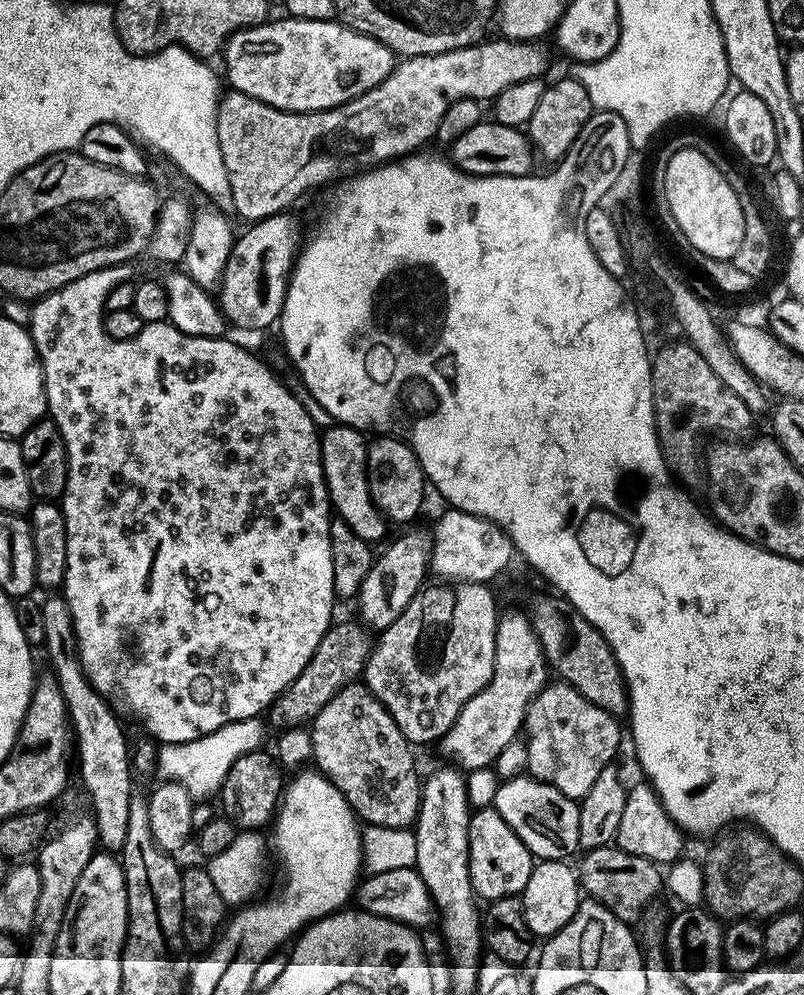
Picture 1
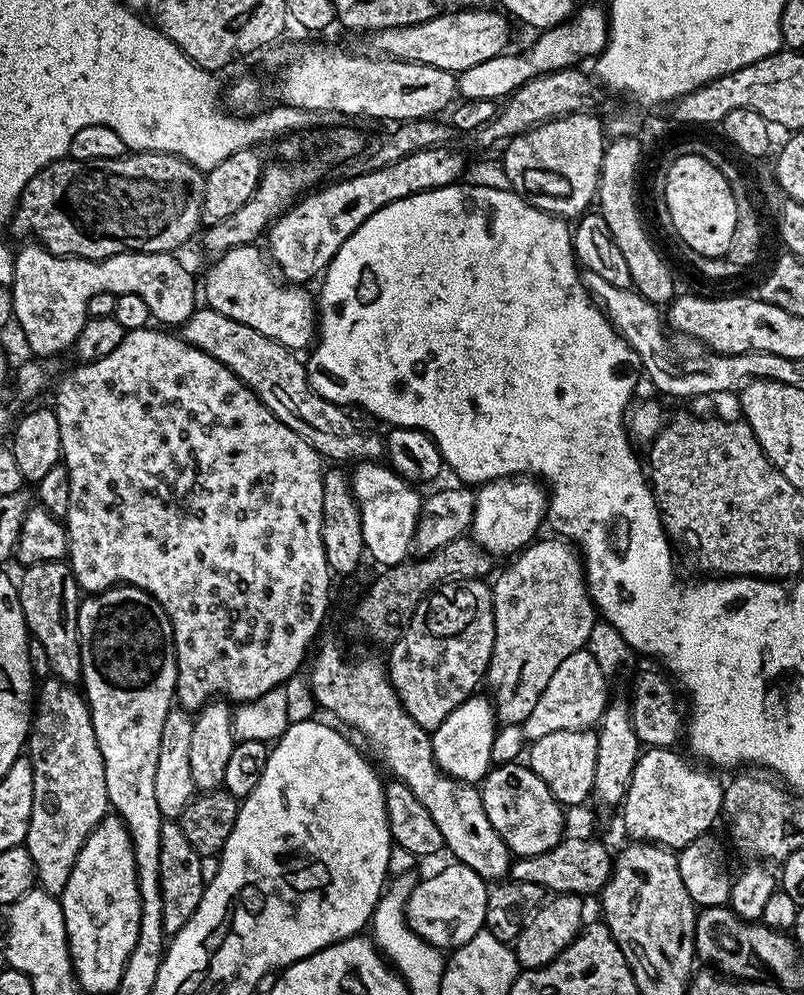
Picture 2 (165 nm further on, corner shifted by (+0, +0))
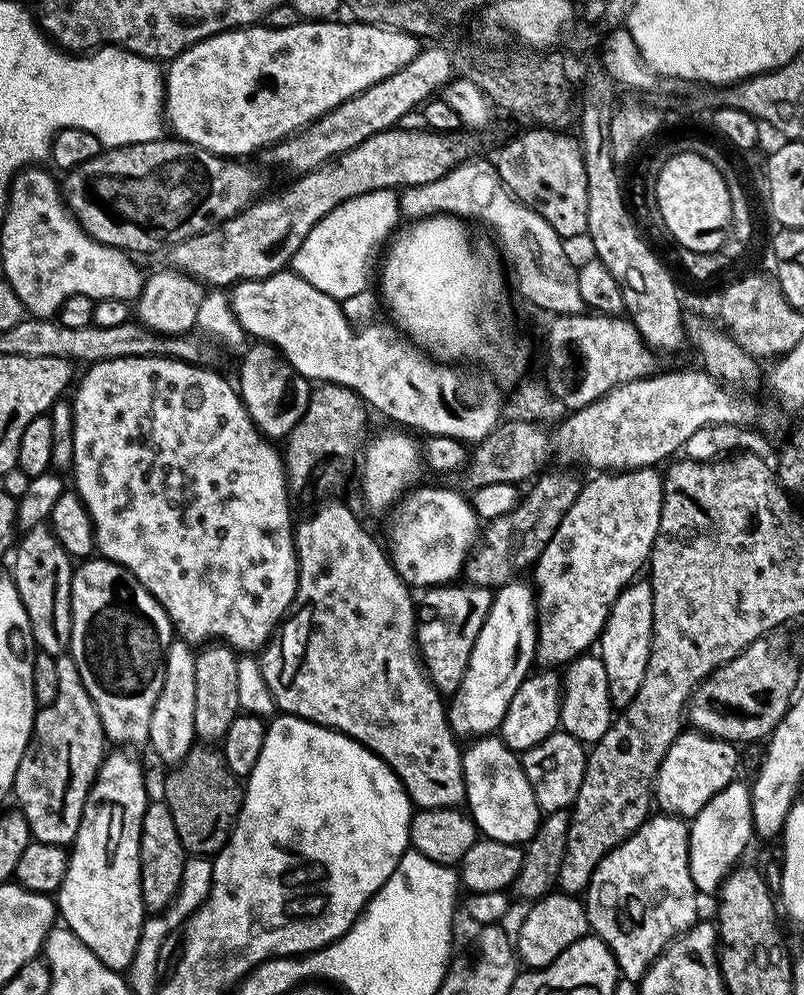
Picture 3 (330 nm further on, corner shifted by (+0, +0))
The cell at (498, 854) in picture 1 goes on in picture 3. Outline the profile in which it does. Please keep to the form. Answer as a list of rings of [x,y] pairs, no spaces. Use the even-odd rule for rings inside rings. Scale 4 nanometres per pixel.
[[[332,500],[324,504],[309,520],[304,520],[295,525],[296,557],[300,563],[298,570],[298,590],[296,601],[292,604],[290,615],[279,625],[278,634],[264,645],[258,659],[262,678],[266,678],[266,686],[270,686],[270,694],[276,699],[277,709],[289,716],[297,716],[327,728],[335,728],[337,732],[354,738],[362,746],[366,746],[374,755],[380,756],[394,770],[396,777],[408,792],[413,805],[417,809],[451,808],[465,803],[464,795],[464,761],[462,748],[457,737],[452,735],[452,728],[448,725],[448,713],[441,693],[437,692],[432,681],[428,679],[427,672],[420,658],[416,646],[416,613],[417,605],[412,605],[413,589],[404,583],[404,579],[394,570],[391,559],[380,544],[360,525],[360,520],[340,500]]]

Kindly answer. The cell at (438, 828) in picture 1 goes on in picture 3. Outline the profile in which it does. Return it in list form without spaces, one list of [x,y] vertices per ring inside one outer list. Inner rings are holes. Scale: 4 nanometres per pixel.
[[[517,578],[508,584],[503,584],[501,588],[495,589],[492,597],[492,605],[486,614],[486,622],[482,622],[482,630],[478,630],[478,638],[474,642],[474,650],[470,650],[470,662],[468,669],[464,671],[464,677],[460,680],[458,690],[451,697],[450,703],[447,705],[446,711],[448,713],[448,725],[452,728],[452,735],[457,738],[479,738],[482,736],[493,735],[499,729],[501,722],[506,718],[506,710],[510,706],[510,698],[514,698],[518,694],[518,686],[522,686],[522,682],[533,671],[532,664],[536,660],[536,593],[531,583],[523,584],[523,579]]]

